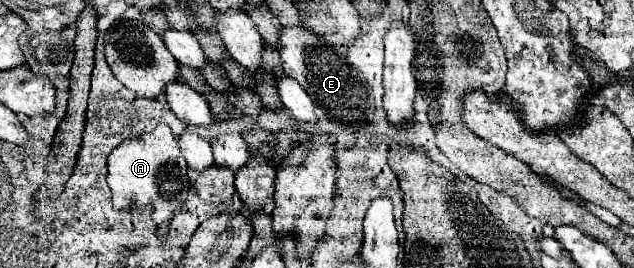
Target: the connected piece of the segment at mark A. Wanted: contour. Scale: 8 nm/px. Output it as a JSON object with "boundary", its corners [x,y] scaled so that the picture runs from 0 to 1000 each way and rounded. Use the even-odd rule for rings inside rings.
{"boundary":[[[248,463],[241,493],[207,500],[169,590],[169,687],[178,716],[178,769],[185,784],[200,784],[207,746],[213,761],[241,761],[241,821],[263,858],[267,821],[279,799],[295,739],[298,664],[295,604],[282,560],[279,515],[263,463]]]}

